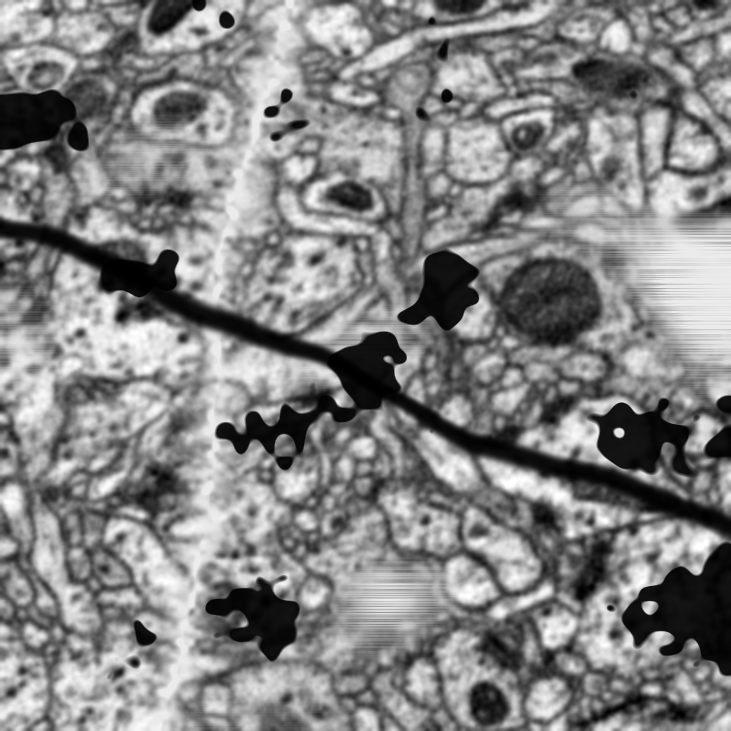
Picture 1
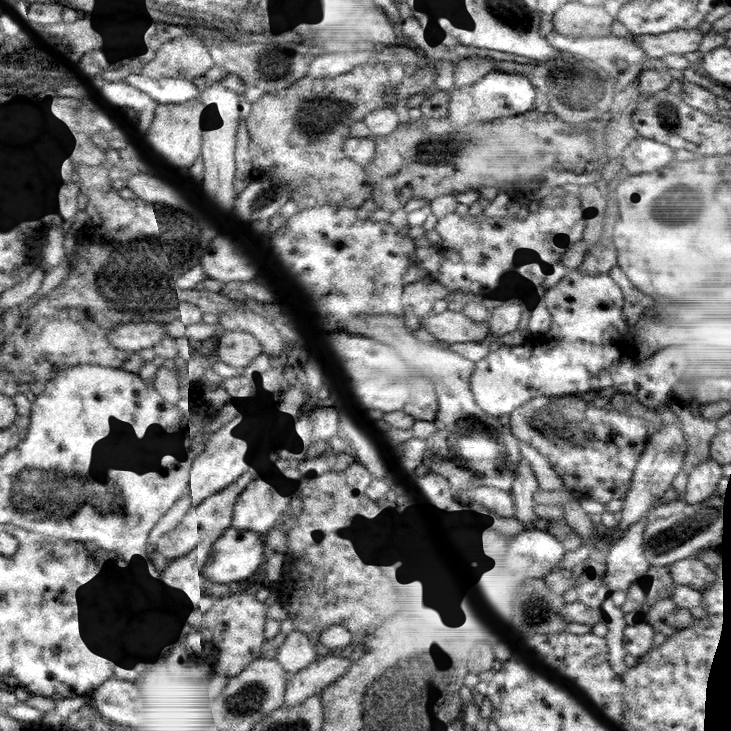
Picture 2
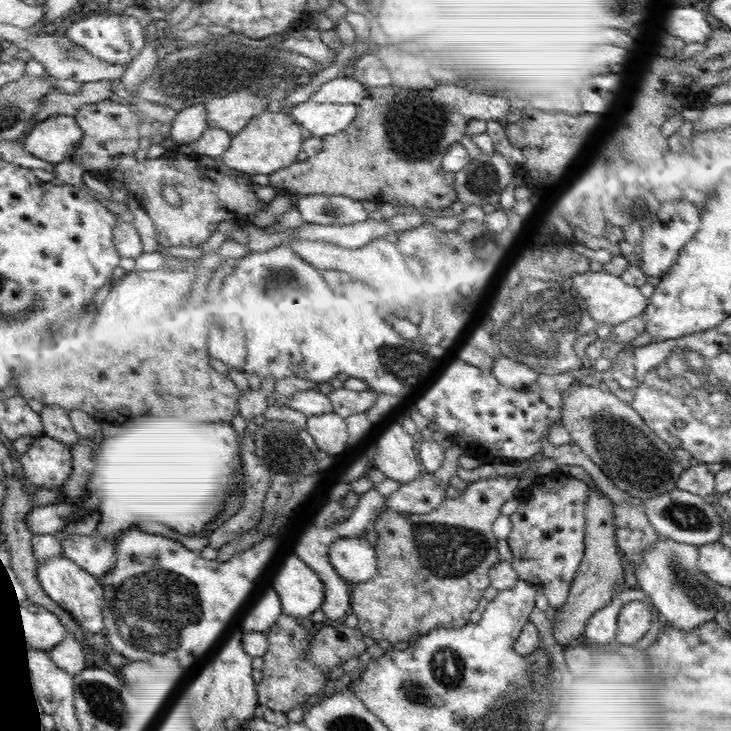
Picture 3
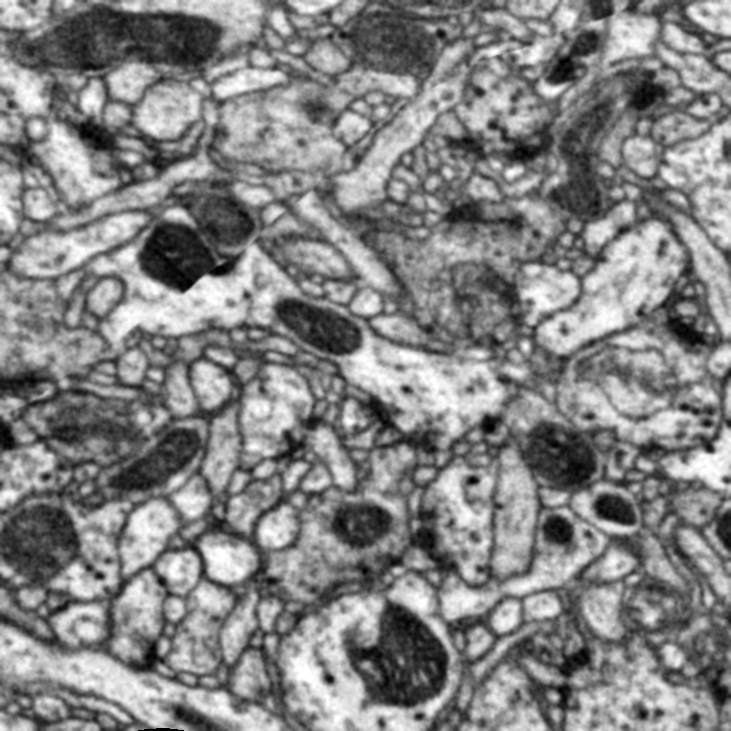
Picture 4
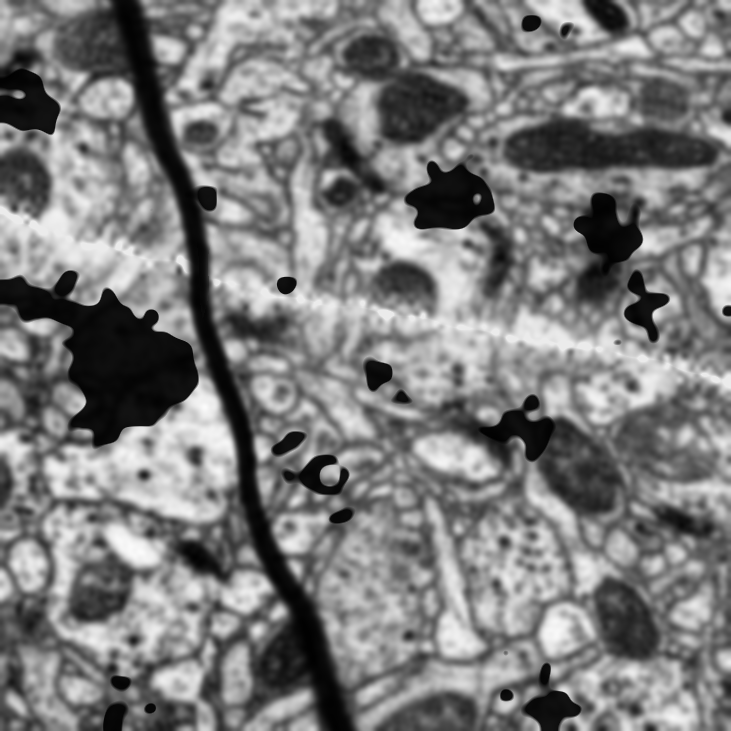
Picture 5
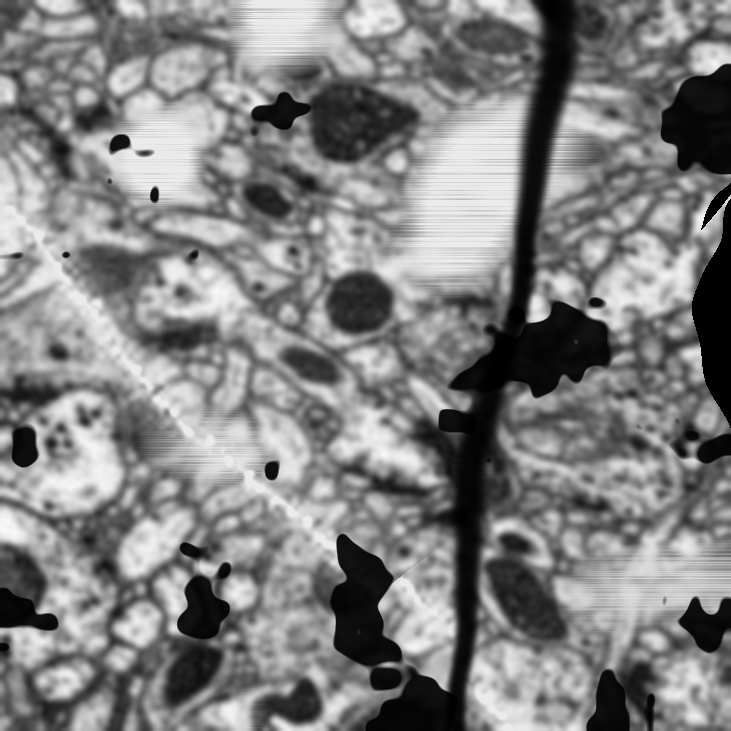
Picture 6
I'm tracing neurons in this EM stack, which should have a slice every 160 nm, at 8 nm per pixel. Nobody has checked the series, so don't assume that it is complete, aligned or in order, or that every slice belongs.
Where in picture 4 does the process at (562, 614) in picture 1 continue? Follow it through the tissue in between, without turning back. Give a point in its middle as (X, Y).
(181, 571)

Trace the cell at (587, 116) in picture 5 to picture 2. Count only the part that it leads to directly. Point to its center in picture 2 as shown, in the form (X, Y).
(496, 96)

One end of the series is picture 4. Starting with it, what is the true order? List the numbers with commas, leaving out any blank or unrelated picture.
4, 3, 6, 5, 2, 1

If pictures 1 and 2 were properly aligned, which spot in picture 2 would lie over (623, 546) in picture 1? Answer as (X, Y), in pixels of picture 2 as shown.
(71, 564)

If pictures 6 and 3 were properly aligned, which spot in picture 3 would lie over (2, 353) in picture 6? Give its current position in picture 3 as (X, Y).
(110, 382)

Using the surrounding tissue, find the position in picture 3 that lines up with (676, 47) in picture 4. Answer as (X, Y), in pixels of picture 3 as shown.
(700, 45)

